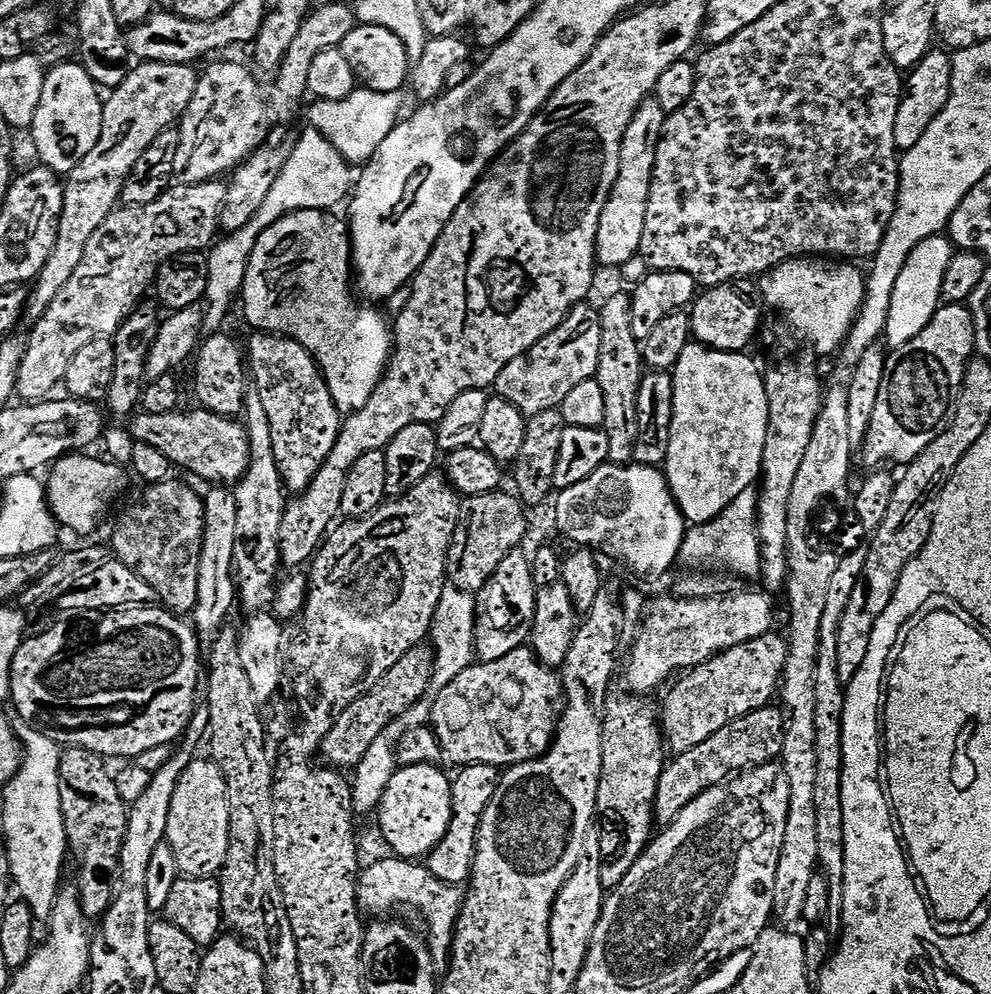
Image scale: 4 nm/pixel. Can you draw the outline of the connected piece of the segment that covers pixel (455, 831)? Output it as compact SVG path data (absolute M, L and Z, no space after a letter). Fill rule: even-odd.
M469 764L463 769L463 772L464 780L453 779L451 781L454 815L448 832L442 838L440 845L429 852L426 857L426 867L430 875L444 884L453 886L463 885L472 875L472 860L476 856L478 835L477 817L481 815L482 805L485 801L497 795L497 769L481 764Z

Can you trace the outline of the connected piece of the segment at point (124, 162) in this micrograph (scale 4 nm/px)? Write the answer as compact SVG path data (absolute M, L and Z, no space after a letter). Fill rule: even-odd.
M137 63L134 68L117 89L107 93L102 134L94 150L90 150L90 154L86 154L86 158L82 158L82 162L78 162L76 169L67 173L63 181L58 236L46 266L42 266L41 275L74 274L78 262L82 262L82 254L86 254L90 234L94 234L94 230L98 230L98 226L102 226L102 222L106 222L108 215L121 203L124 183L138 158L142 158L148 147L187 113L194 98L198 72L193 65Z

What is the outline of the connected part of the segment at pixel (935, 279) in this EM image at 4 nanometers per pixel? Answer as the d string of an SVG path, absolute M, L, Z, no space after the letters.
M937 234L919 244L906 258L906 266L902 266L902 274L898 274L898 282L894 285L894 298L890 298L890 314L884 336L892 348L907 349L922 330L936 316L937 308L941 307L943 279L947 267L954 255L954 245L947 235Z

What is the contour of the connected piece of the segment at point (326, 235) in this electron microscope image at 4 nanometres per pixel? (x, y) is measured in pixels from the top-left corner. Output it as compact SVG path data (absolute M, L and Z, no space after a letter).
M323 211L290 212L288 215L274 222L269 229L265 230L257 240L257 244L253 248L253 254L249 258L248 268L245 271L242 300L244 298L244 316L248 319L248 324L252 327L252 330L260 334L286 336L290 340L297 340L307 352L312 353L312 355L316 357L316 363L320 365L320 371L324 373L324 378L328 382L328 389L334 398L336 409L342 414L351 414L362 410L362 406L366 406L366 402L370 402L374 390L380 385L380 381L388 366L389 355L393 351L393 333L390 331L389 321L384 321L383 318L372 309L375 307L364 306L368 308L359 308L359 306L356 305L357 297L354 295L352 245L349 237L345 235L345 233L343 236L338 229L331 228L331 226L328 225L327 218L328 216L325 215Z

